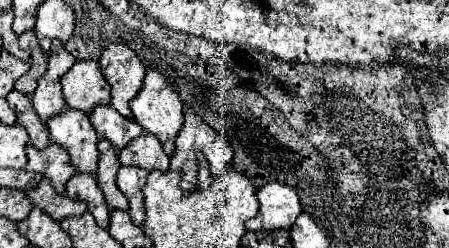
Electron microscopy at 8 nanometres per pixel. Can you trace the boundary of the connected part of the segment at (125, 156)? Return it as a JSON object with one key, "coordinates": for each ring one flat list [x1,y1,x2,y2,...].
{"coordinates":[[142,134,136,140,132,140,126,148,120,150,118,160,122,166,138,166,148,172,160,170,166,172,170,158,160,146,160,140,152,134]]}

